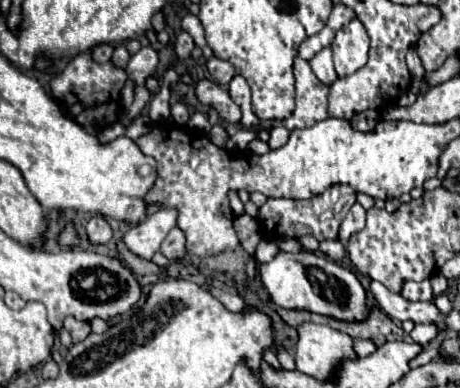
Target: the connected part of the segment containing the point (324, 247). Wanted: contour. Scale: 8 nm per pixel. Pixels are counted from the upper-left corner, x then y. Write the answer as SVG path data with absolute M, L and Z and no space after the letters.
M323 240L321 246L319 246L319 250L323 254L327 254L335 262L341 262L343 256L345 256L345 248L343 248L343 244L339 240Z

